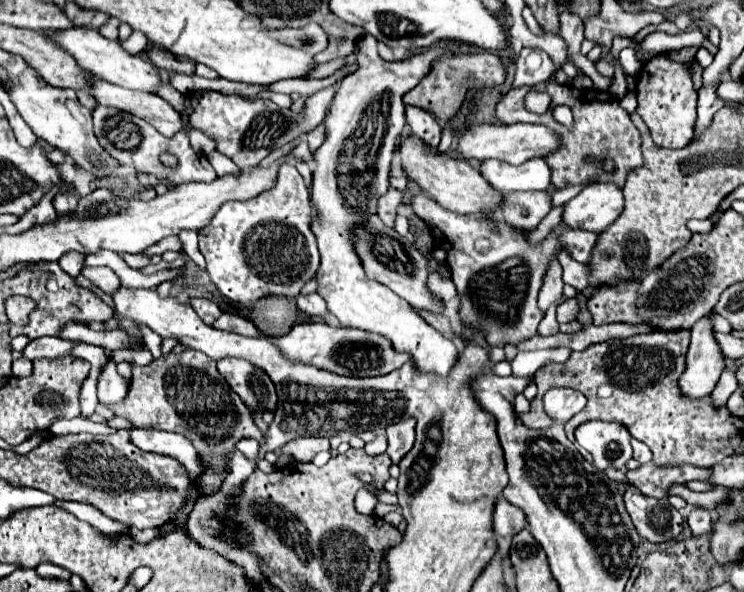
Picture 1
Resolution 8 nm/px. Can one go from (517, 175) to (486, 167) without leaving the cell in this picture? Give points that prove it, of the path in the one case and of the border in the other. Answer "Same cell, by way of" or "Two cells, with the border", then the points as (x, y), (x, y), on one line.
Same cell, by way of (501, 179)

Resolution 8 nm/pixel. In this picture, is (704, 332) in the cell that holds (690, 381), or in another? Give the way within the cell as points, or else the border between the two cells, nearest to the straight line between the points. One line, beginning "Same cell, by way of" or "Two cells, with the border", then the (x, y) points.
Same cell, by way of (705, 357)

